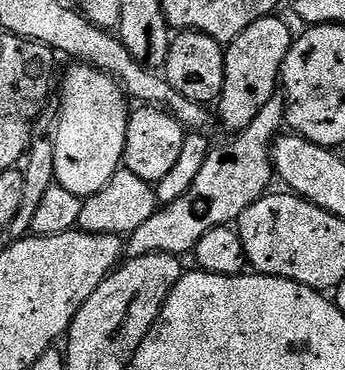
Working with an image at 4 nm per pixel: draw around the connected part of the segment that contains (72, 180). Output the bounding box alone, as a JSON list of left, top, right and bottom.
[54,65,130,197]

